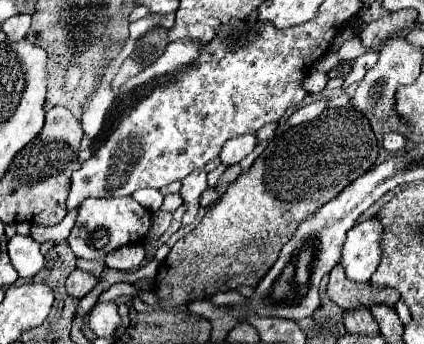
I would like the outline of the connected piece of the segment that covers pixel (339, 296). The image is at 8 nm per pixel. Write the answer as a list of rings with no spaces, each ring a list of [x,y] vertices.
[[[336,264],[336,268],[330,272],[328,282],[328,296],[334,300],[340,308],[352,308],[358,304],[374,306],[374,304],[388,304],[394,306],[400,300],[400,292],[392,288],[376,288],[370,282],[348,282],[344,268]]]

